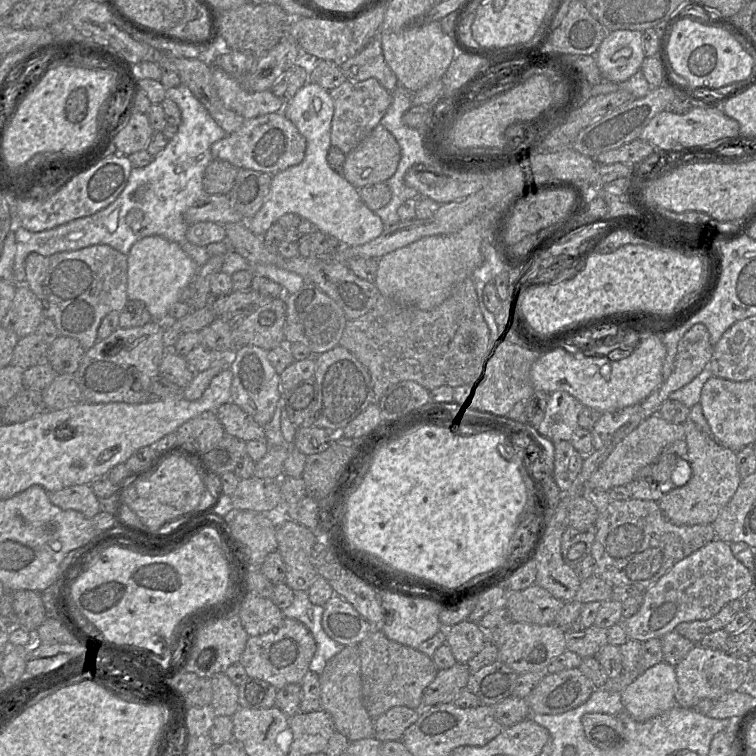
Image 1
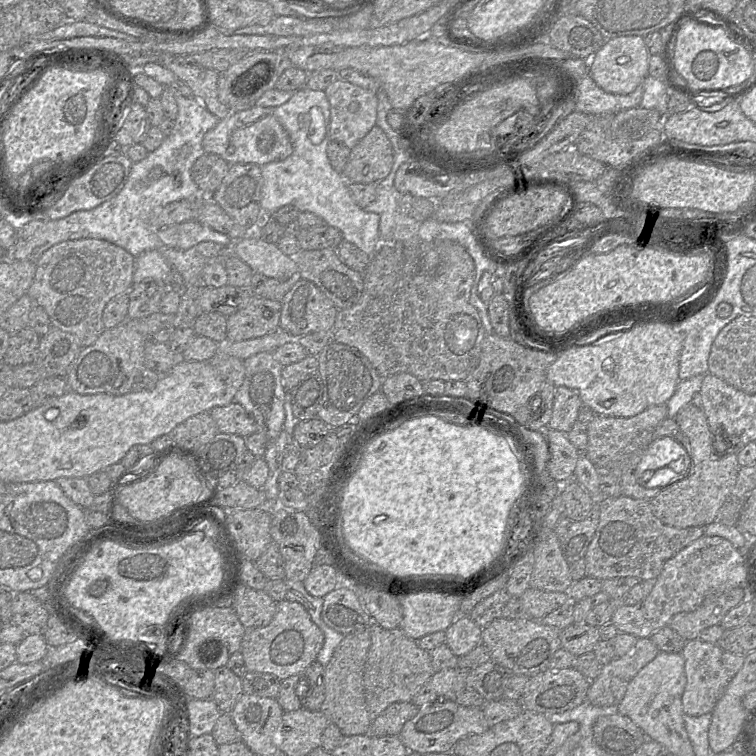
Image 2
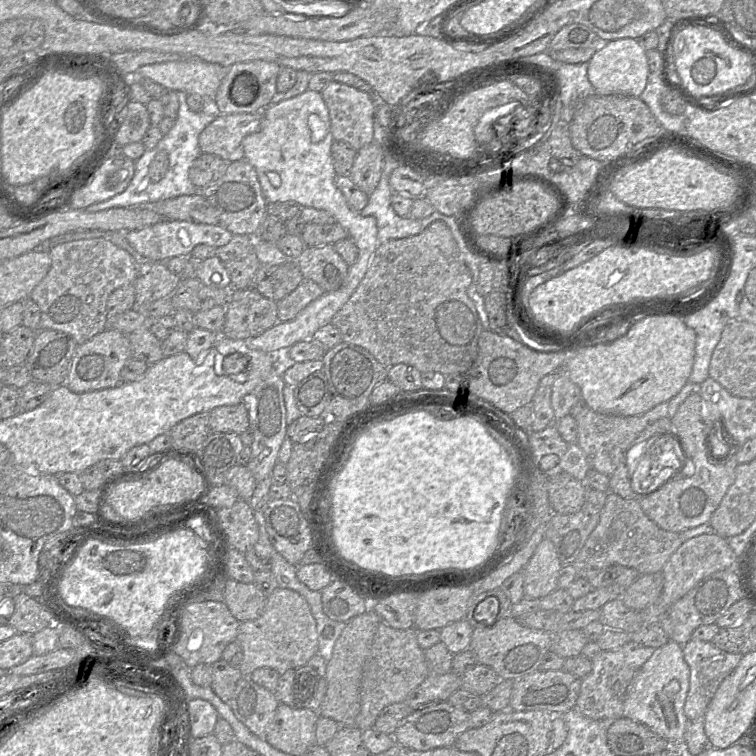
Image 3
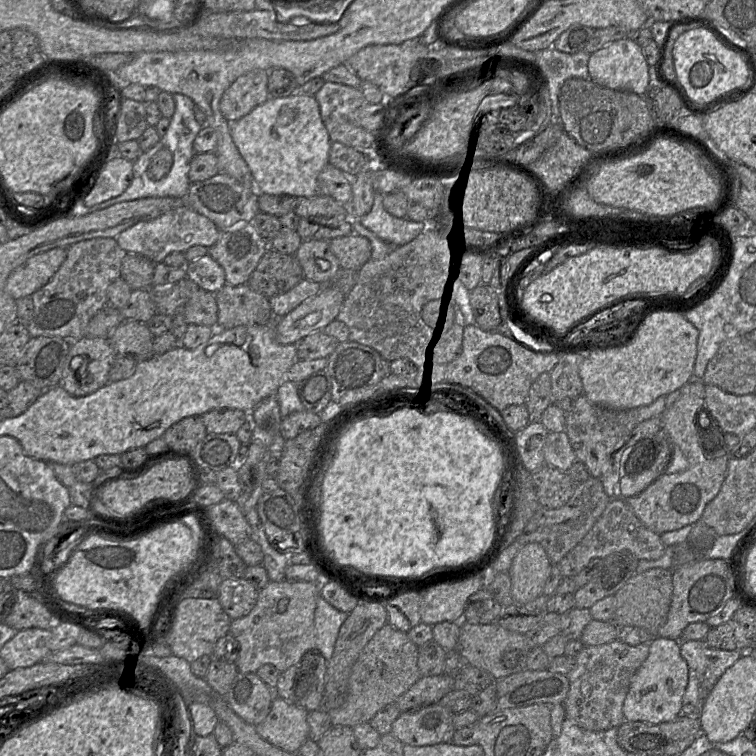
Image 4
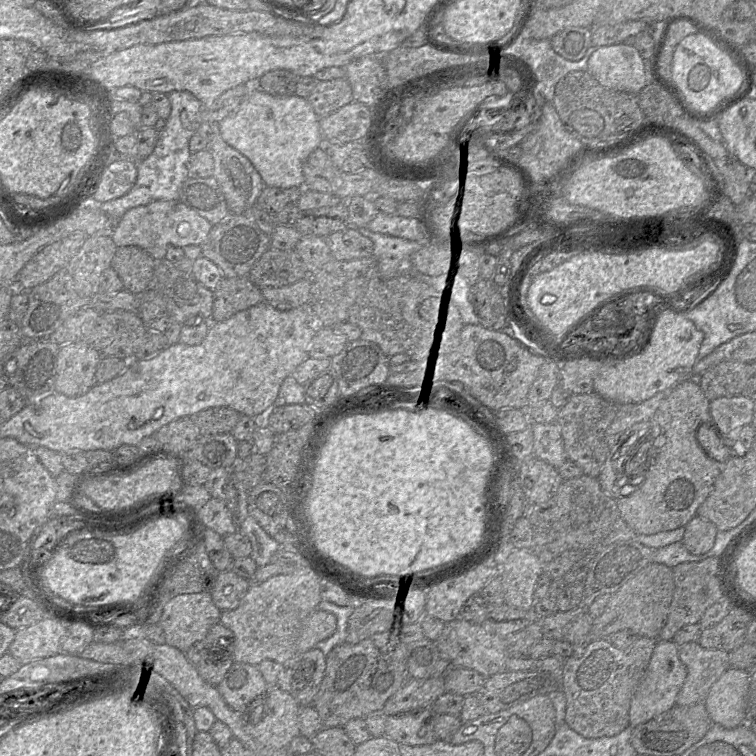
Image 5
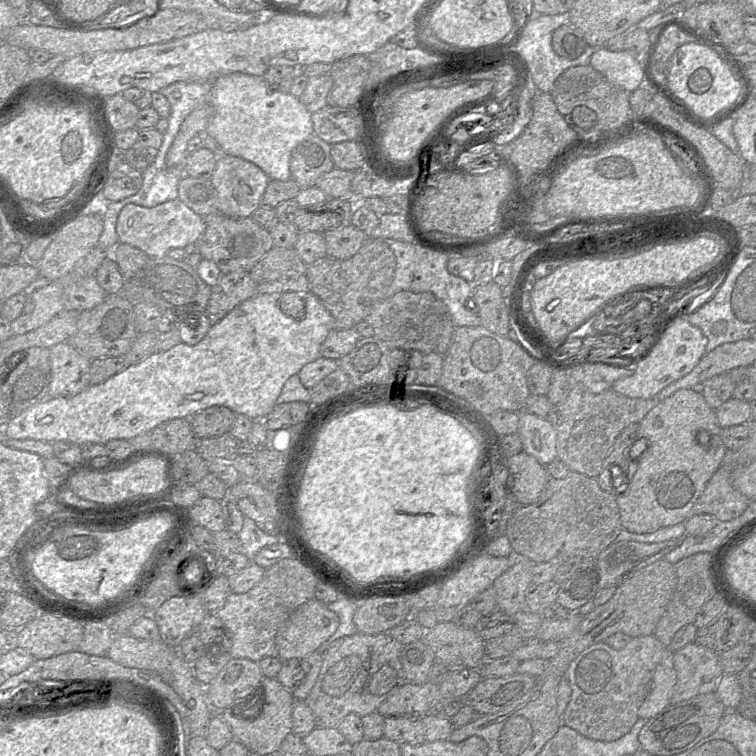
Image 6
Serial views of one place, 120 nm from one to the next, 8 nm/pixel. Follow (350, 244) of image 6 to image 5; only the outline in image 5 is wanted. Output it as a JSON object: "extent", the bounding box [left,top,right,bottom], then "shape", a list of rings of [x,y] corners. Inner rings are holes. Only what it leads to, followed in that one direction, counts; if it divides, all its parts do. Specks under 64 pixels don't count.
{"extent":[327,227,374,261],"shape":[[[358,227],[334,232],[327,237],[332,256],[336,260],[350,261],[373,255],[374,243],[361,234]]]}

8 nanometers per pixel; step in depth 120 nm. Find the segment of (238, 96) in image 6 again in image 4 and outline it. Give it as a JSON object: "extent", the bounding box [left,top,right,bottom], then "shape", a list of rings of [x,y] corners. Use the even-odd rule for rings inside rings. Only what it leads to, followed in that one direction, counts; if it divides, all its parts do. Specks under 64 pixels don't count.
{"extent":[230,93,332,198],"shape":[[[295,93],[286,97],[269,97],[247,115],[231,122],[230,134],[251,171],[254,187],[259,193],[289,195],[296,198],[320,194],[318,175],[329,162],[332,141],[322,121],[319,104],[314,96]]]}

